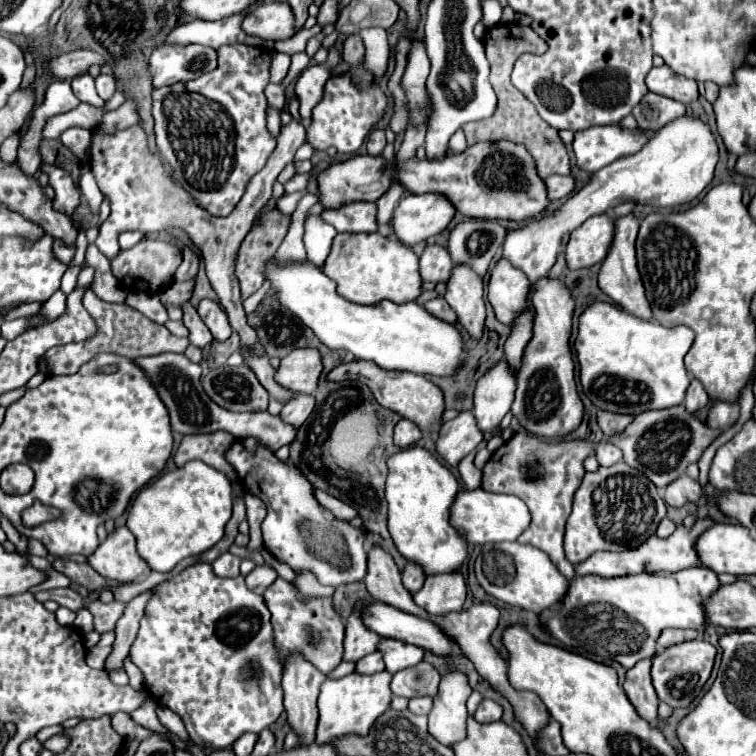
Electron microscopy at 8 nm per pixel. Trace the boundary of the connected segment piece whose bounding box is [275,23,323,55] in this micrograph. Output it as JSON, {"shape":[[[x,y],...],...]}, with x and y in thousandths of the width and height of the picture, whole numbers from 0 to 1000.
{"shape":[[[417,33],[417,36],[411,36],[411,38],[406,38],[406,41],[398,41],[398,44],[393,44],[390,49],[385,49],[385,52],[380,52],[380,54],[372,54],[372,57],[364,57],[364,65],[366,67],[374,67],[374,70],[382,70],[382,73],[388,73],[388,70],[393,70],[393,67],[403,67],[403,57],[406,57],[406,52],[411,52],[414,46],[419,46],[419,44],[425,44],[427,41],[427,33]]]}

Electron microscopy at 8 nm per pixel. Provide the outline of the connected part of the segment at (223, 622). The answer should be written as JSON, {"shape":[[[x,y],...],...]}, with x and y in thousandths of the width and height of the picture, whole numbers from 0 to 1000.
{"shape":[[[253,747],[229,766],[205,774],[200,782],[202,787],[194,795],[171,872],[192,893],[197,919],[242,951],[253,983],[269,991],[303,991],[316,972],[327,967],[343,970],[366,954],[374,943],[374,880],[361,856],[358,813],[348,790],[324,776],[321,761],[292,766],[282,761],[279,747]]]}

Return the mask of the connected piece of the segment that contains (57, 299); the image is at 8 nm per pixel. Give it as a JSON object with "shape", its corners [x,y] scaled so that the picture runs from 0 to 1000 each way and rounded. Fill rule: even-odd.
{"shape":[[[75,385],[73,390],[67,390],[65,398],[60,398],[54,403],[54,411],[52,411],[52,417],[60,419],[57,430],[65,430],[67,425],[75,425],[78,417],[86,414],[86,406],[89,406],[89,401],[86,401],[86,390],[81,385]]]}

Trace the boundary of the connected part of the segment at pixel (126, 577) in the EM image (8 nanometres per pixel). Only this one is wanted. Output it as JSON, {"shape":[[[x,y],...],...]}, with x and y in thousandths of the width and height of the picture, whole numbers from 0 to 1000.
{"shape":[[[157,697],[115,737],[115,745],[139,766],[160,771],[187,769],[197,761],[194,745],[184,739],[179,710],[168,697]]]}

